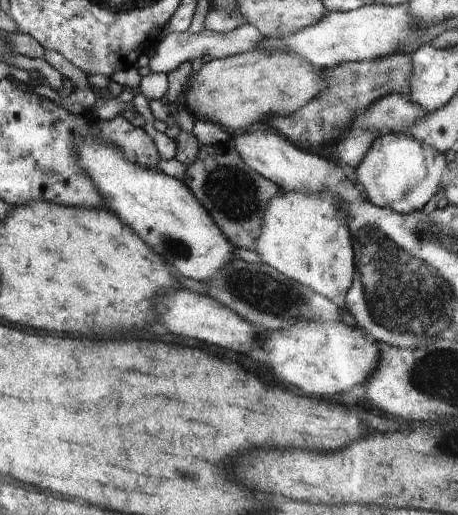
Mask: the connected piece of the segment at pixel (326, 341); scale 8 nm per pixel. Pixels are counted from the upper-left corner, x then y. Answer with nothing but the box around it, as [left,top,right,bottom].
[263,322,380,397]

